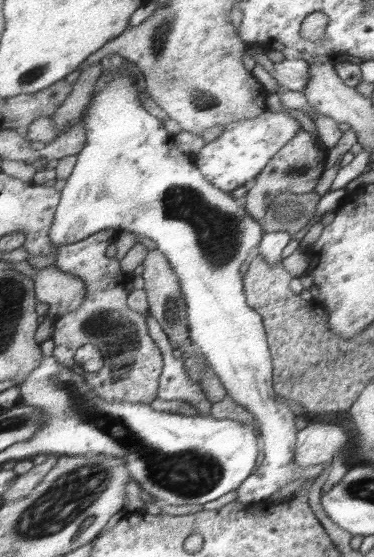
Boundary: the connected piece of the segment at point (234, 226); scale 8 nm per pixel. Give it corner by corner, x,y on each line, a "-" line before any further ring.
106,57
102,63
104,75
110,77
106,89
94,95
88,105
82,123
86,125
86,147
78,155
76,167
72,175
66,179
66,187
62,189
62,203
58,207
52,241
56,245
74,245
78,241
86,241
100,231
118,229
134,235
150,237
158,243
158,249
170,259
174,271
180,277
180,285
184,289
184,297
188,301
188,333
190,341
196,345
196,351
208,359
208,365
224,383
228,397
254,413
254,419
260,421
262,429
262,463
258,471
244,481
238,491
238,501
250,505
272,497
278,489
288,485
290,481
308,479
314,481
322,475
326,465
300,469
296,463
296,447
300,439
300,431
296,429
294,409
280,405
276,401
276,385
274,385
274,355
270,347
270,337
266,331
264,315
258,313
252,305
248,305
246,293
246,275
242,275
242,265
248,261
252,249
260,249
266,229
264,221
258,221
250,215
246,201
234,199
228,191
216,187
208,177
200,171
194,161
194,155
186,155
176,149
174,137
166,131
160,117
152,115
146,109
142,99
144,83
136,73
128,71
130,61
122,57

